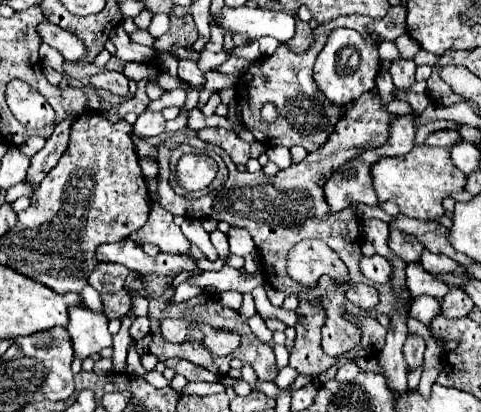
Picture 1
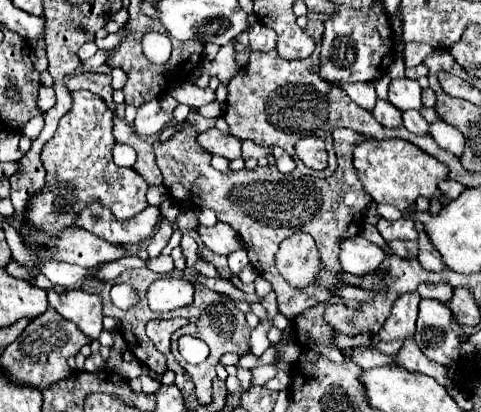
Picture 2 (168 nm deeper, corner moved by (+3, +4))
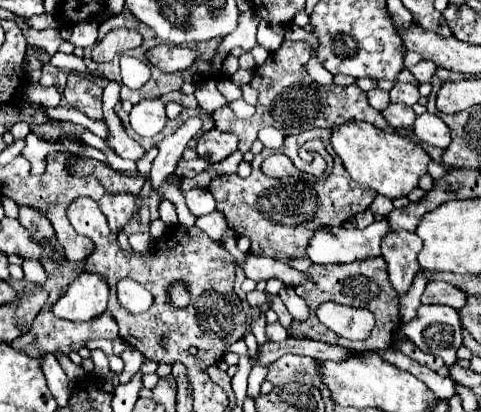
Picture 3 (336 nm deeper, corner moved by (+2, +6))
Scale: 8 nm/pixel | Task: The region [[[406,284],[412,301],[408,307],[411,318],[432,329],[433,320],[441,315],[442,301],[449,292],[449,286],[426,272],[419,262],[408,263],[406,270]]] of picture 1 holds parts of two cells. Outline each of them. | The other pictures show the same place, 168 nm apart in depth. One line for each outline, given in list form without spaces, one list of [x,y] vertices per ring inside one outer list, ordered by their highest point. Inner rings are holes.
[[[419,262],[408,263],[405,273],[407,288],[412,298],[427,295],[442,301],[449,292],[449,286],[435,279],[432,273],[426,272]]]
[[[427,295],[412,298],[408,313],[411,318],[418,320],[431,330],[433,320],[441,315],[440,300]]]

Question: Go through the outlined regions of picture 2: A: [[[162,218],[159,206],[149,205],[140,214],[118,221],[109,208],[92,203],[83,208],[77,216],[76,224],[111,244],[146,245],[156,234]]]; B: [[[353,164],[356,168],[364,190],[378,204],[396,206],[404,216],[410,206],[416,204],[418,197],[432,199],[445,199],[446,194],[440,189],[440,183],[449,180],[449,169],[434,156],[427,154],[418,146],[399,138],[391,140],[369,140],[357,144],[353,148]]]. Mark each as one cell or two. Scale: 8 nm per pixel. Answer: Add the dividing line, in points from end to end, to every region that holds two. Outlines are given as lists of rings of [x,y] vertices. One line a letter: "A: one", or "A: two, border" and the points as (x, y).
A: one
B: one

